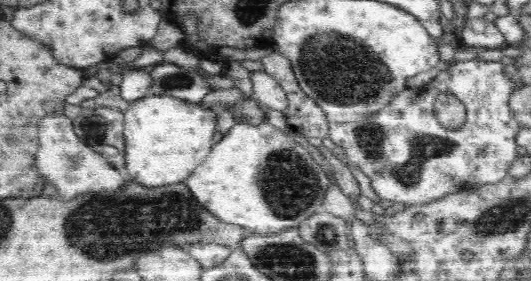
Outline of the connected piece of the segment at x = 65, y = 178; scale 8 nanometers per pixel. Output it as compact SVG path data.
M64 114L43 116L39 122L39 144L35 166L45 176L43 181L53 184L56 192L65 200L88 192L117 190L130 180L126 171L115 170L100 154L81 142L74 131L73 122Z

